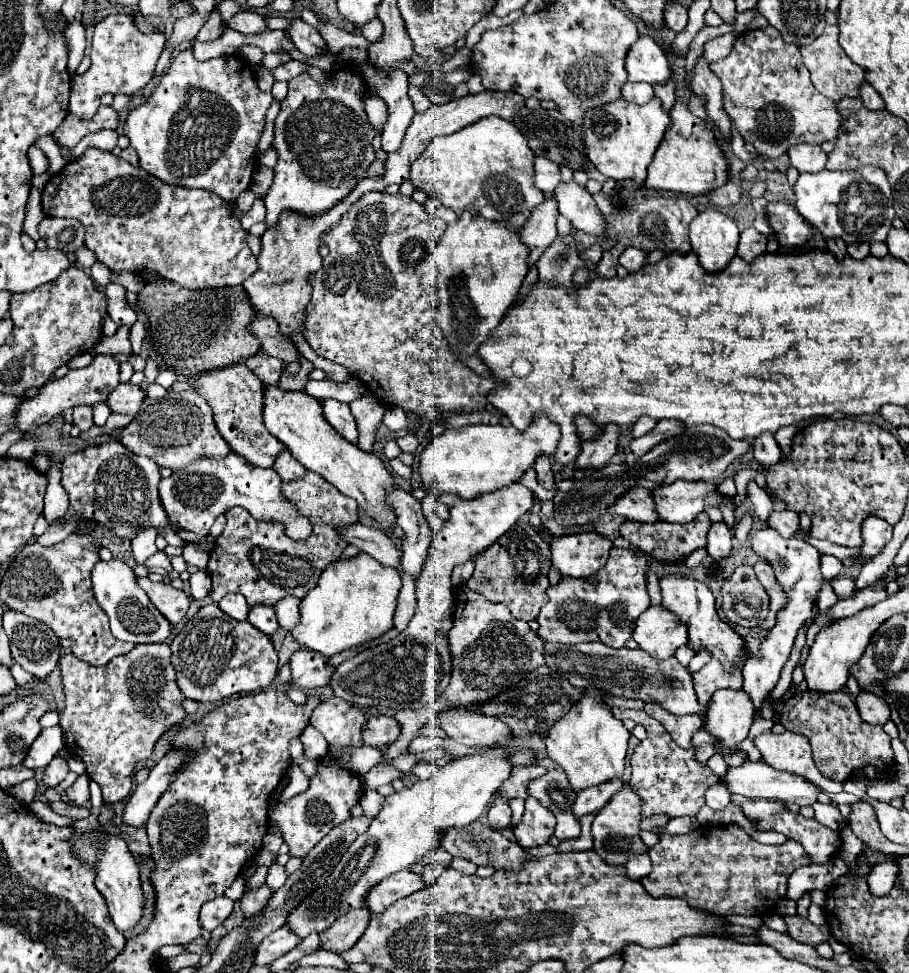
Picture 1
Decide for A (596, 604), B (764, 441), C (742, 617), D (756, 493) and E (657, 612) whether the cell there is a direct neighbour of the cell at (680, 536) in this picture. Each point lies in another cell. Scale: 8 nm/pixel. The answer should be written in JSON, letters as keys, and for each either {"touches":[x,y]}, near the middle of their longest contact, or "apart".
{"A":{"touches":[640,552]},"B":"apart","C":"apart","D":"apart","E":"apart"}

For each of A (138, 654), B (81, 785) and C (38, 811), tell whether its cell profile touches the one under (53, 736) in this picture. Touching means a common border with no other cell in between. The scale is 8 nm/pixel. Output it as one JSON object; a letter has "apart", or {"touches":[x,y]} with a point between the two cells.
{"A":{"touches":[63,734]},"B":"apart","C":"apart"}

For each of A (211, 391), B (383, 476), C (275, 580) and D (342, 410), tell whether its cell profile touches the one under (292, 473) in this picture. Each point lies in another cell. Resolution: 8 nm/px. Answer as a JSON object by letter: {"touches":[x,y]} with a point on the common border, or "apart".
{"A":{"touches":[277,456]},"B":{"touches":[296,459]},"C":{"touches":[295,479]},"D":"apart"}

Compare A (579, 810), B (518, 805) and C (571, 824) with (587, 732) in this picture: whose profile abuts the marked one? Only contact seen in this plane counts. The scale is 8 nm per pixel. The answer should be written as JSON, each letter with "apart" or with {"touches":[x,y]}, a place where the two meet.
{"A":{"touches":[598,783]},"B":"apart","C":{"touches":[568,780]}}

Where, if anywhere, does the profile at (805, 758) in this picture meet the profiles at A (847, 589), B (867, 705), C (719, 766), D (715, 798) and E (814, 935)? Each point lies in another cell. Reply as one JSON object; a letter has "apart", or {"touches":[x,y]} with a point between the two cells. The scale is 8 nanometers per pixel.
{"A":"apart","B":"apart","C":"apart","D":"apart","E":"apart"}

